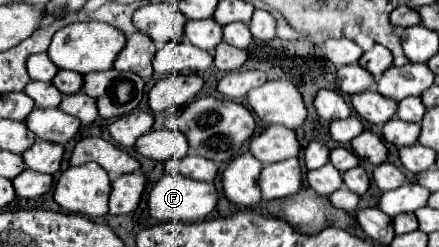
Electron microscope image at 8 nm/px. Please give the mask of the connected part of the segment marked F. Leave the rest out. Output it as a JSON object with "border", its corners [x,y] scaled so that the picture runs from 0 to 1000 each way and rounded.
{"border":[[[376,704],[362,737],[349,745],[344,777],[339,777],[339,866],[344,883],[362,891],[362,899],[385,899],[385,891],[408,891],[408,899],[449,899],[472,883],[494,826],[494,769],[485,745],[472,737],[449,737],[449,729],[431,729],[421,713],[394,713],[394,704]]]}

